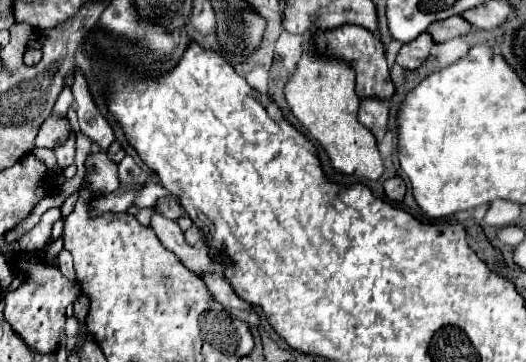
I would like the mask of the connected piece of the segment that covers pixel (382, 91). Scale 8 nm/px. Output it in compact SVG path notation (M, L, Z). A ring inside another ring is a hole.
M345 25L345 27L337 27L325 33L319 33L315 37L317 41L317 49L323 51L325 55L337 55L337 59L345 59L345 63L351 61L351 65L355 67L357 73L357 93L363 93L363 97L367 99L391 99L395 93L395 85L391 81L391 73L389 73L389 65L385 59L385 47L383 43L371 33L365 31L363 27L353 27L353 25Z

